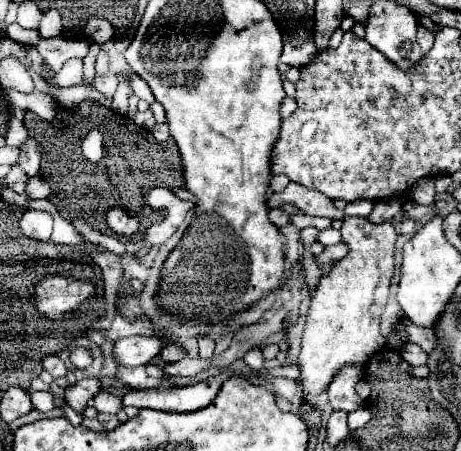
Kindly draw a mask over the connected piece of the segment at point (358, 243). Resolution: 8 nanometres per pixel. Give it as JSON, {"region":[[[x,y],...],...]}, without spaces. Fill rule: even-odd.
{"region":[[[345,217],[341,235],[349,245],[349,255],[341,259],[329,275],[321,277],[307,311],[297,363],[301,367],[301,389],[305,395],[313,397],[323,393],[333,381],[335,373],[339,373],[343,367],[367,363],[385,345],[385,337],[381,335],[381,315],[387,305],[389,287],[395,273],[395,227],[389,221],[373,225],[363,217]]]}

